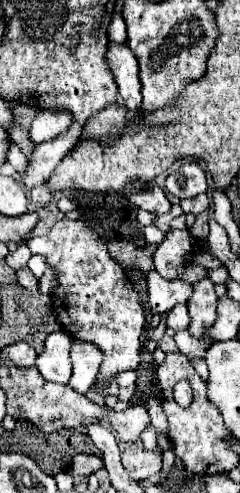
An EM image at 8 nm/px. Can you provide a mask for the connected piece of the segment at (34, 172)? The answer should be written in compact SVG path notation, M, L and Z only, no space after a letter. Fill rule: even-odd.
M74 120L70 128L60 136L34 146L32 158L28 160L28 168L22 174L22 182L26 184L26 188L40 186L48 180L48 176L52 174L52 168L56 168L56 164L76 146L82 130L84 130L84 124Z

